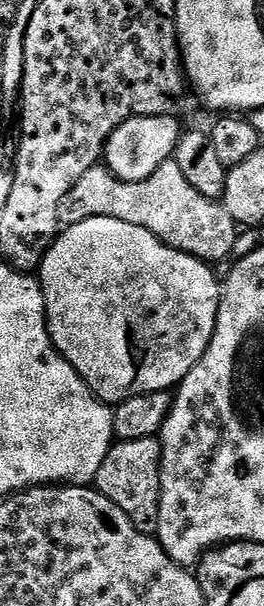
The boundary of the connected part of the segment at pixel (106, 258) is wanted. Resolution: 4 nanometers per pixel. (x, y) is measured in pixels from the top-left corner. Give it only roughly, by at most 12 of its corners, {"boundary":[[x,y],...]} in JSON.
{"boundary":[[83,217],[40,266],[46,326],[104,404],[173,390],[222,286]]}

